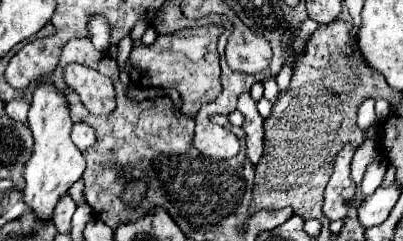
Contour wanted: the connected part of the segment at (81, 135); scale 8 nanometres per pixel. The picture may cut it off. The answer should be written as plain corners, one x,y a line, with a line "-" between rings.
73,124
71,140
81,152
85,152
95,142
95,132
93,132
93,128
89,124

